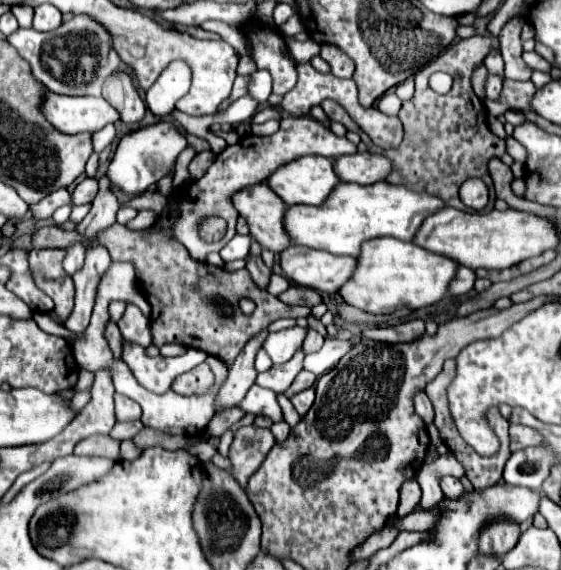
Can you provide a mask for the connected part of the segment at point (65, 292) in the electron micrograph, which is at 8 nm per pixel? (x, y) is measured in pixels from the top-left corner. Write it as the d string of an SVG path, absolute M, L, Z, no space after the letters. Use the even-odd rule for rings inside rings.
M31 249L29 253L29 267L33 279L41 291L45 291L53 303L55 313L61 323L69 319L69 311L73 309L75 289L69 275L65 275L61 261L65 253L63 249Z

